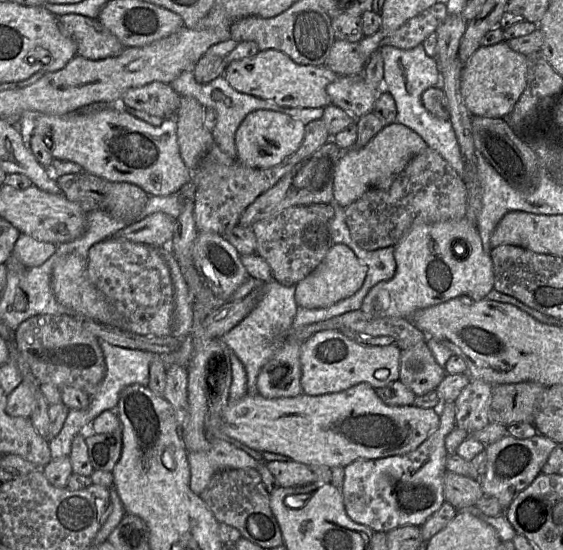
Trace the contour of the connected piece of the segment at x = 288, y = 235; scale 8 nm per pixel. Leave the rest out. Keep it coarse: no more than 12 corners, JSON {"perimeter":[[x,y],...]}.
{"perimeter":[[292,206],[252,226],[272,280],[295,286],[333,246],[330,222]]}

